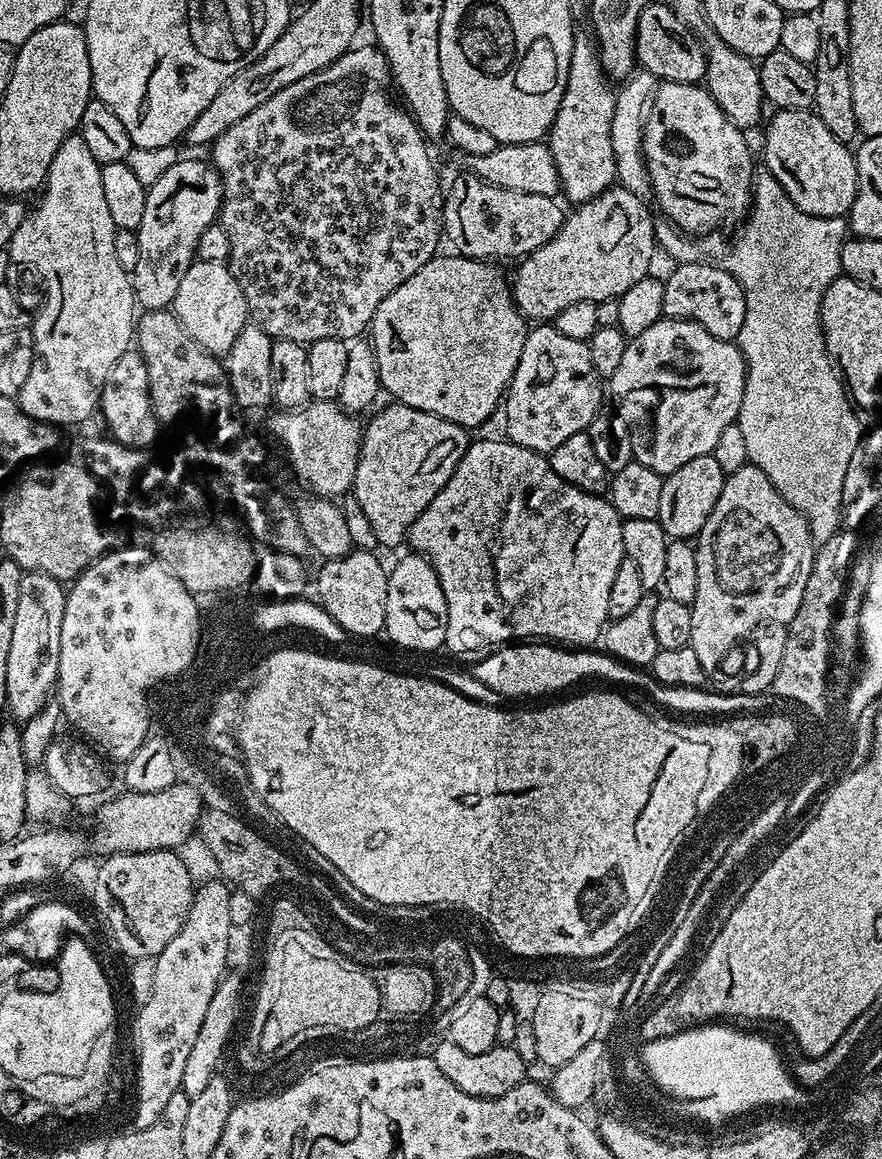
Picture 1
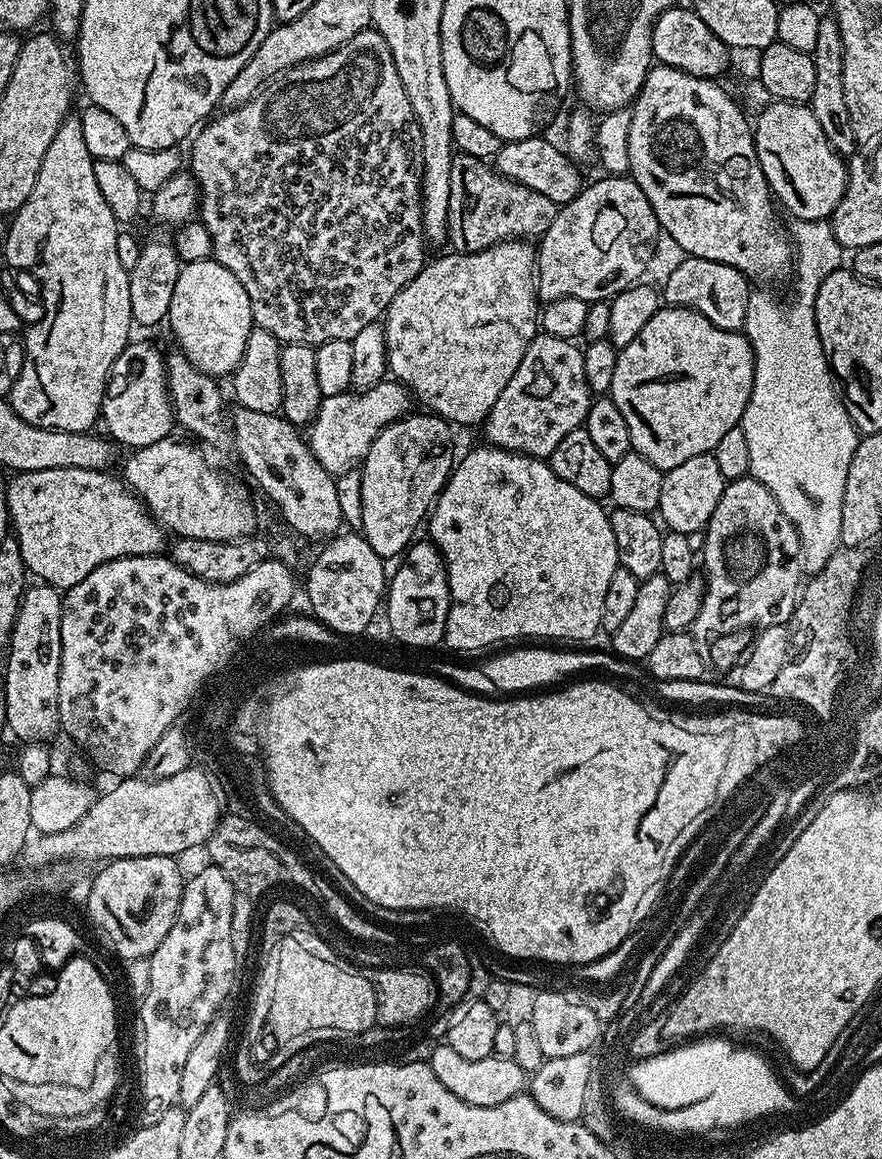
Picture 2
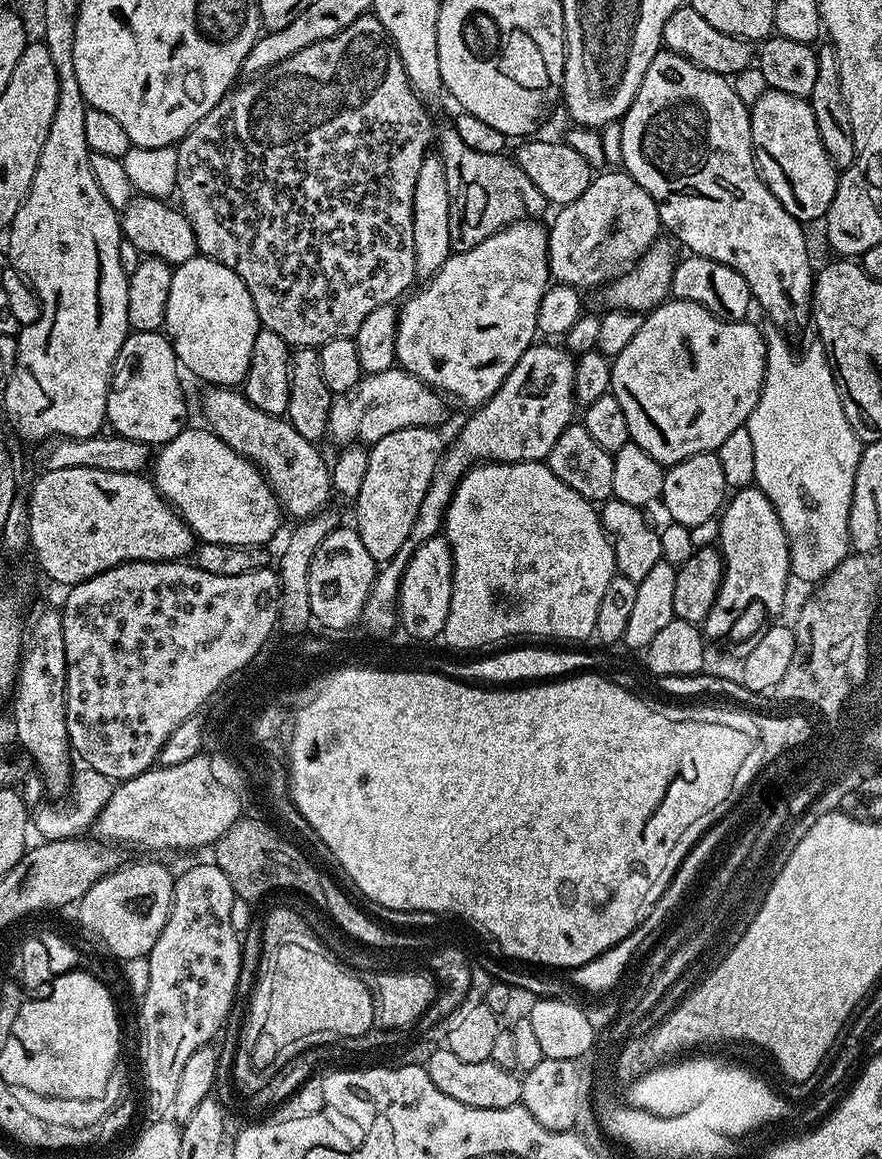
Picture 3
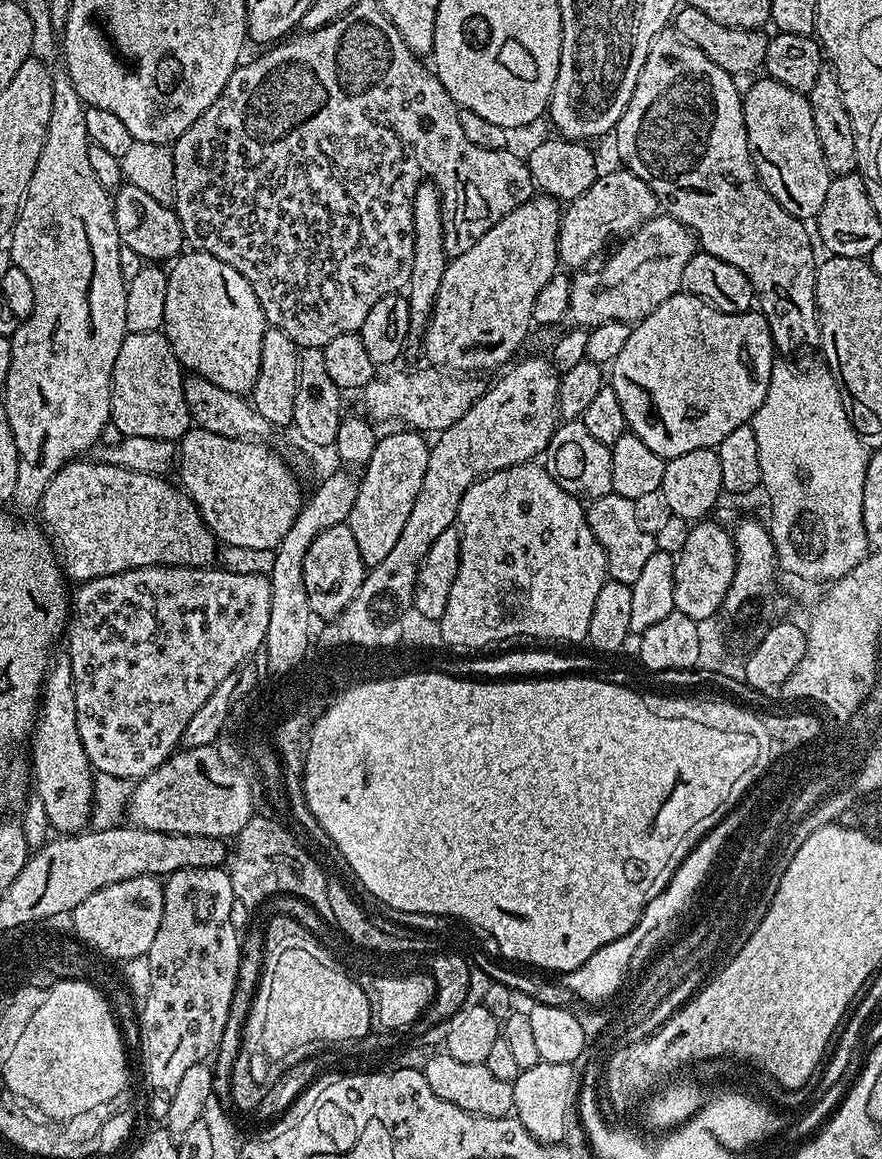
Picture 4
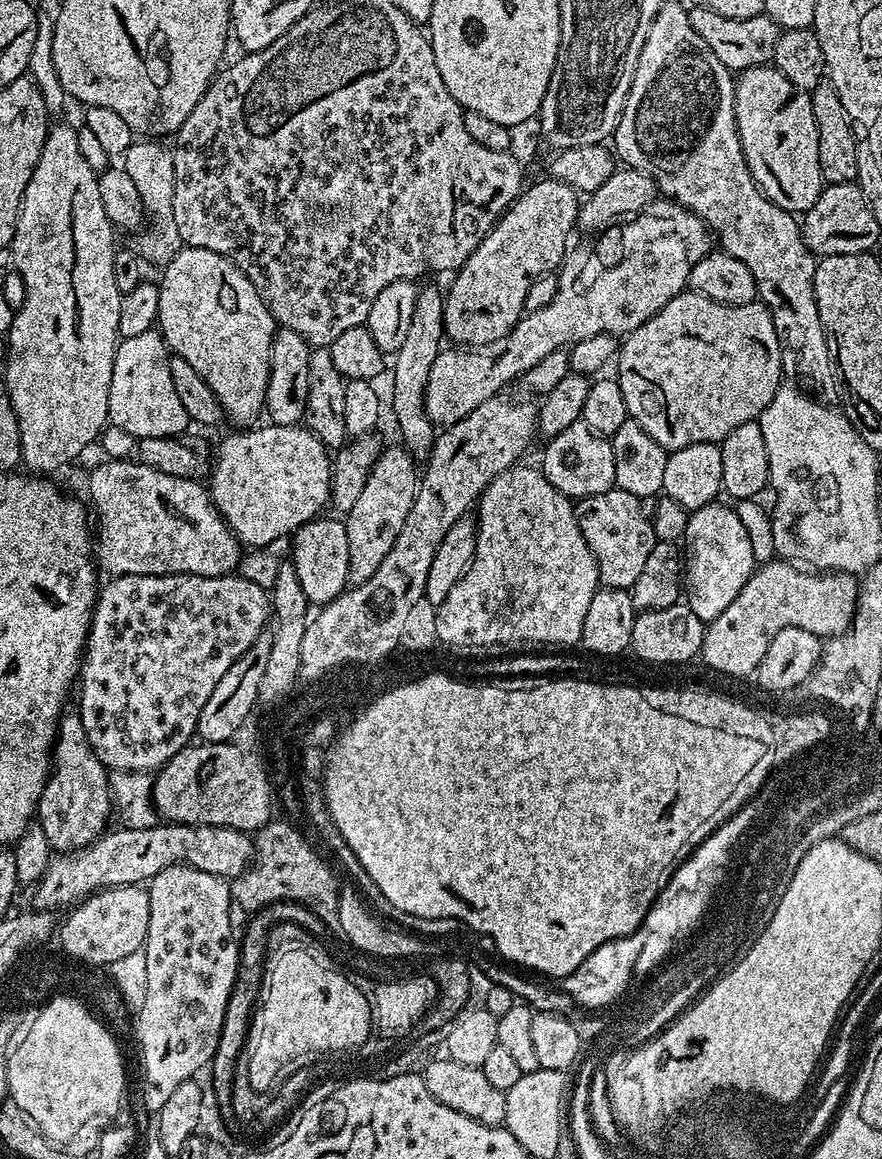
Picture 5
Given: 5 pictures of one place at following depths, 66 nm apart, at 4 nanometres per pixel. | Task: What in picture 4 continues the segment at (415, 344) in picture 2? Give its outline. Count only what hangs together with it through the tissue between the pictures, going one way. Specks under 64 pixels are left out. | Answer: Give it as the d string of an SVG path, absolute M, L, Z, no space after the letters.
M543 194L533 195L531 200L518 205L514 210L510 210L510 214L506 214L506 218L502 218L494 226L490 226L490 230L486 230L486 234L482 234L482 238L478 238L478 242L474 242L474 246L470 246L470 250L466 250L466 254L458 254L449 259L442 274L442 286L438 286L438 298L434 302L432 318L428 321L428 329L422 334L424 352L428 355L429 362L432 363L429 365L443 366L456 374L484 374L480 372L488 372L491 368L501 367L500 369L503 369L513 359L511 356L519 350L520 343L528 336L528 328L533 327L532 311L534 310L534 298L538 298L538 290L542 290L542 286L546 286L546 282L550 282L552 275L558 271L561 217L562 204L556 197Z

